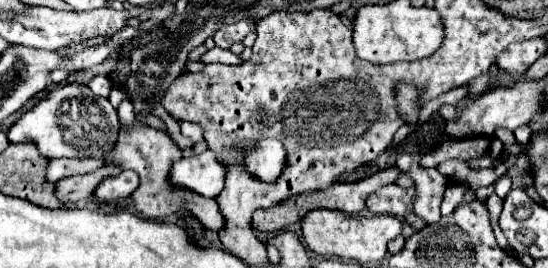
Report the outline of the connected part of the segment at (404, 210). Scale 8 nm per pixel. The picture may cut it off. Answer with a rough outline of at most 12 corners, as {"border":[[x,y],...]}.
{"border":[[389,184],[374,192],[366,206],[394,214],[418,232],[426,222],[414,214],[414,188]]}

